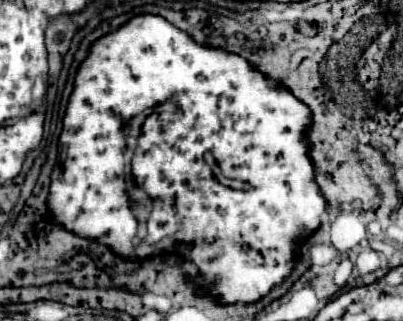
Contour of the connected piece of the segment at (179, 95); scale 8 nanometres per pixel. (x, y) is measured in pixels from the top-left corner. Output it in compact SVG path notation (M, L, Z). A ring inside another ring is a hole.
M133 17L115 33L95 41L89 57L79 67L61 133L61 143L69 147L67 159L61 171L57 173L55 169L51 175L47 199L51 217L81 237L91 237L109 245L121 257L139 255L139 249L145 251L149 245L157 245L169 235L179 245L187 245L181 255L199 267L201 293L221 297L225 303L255 303L291 273L295 265L295 239L305 237L305 225L309 237L319 227L321 213L325 211L325 201L313 181L307 139L303 137L309 123L309 107L283 87L269 89L267 79L243 57L197 45L163 17ZM167 101L175 103L177 109L173 113L151 113L143 121L131 161L135 185L143 187L143 191L155 199L153 209L143 217L137 209L131 213L131 205L127 205L127 197L123 197L123 183L127 183L125 153L131 135L131 125L127 121L141 115L143 107L157 107ZM207 153L213 155L223 177L237 181L235 187L225 187L215 179L205 161ZM141 223L147 223L147 235L145 229L139 235ZM215 275L219 281L213 279Z

